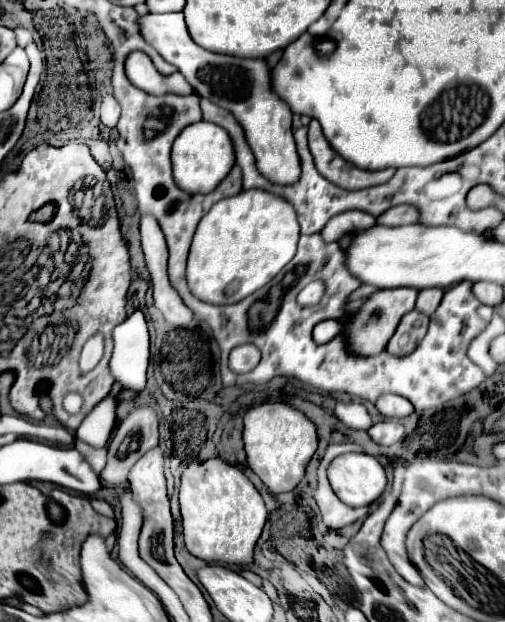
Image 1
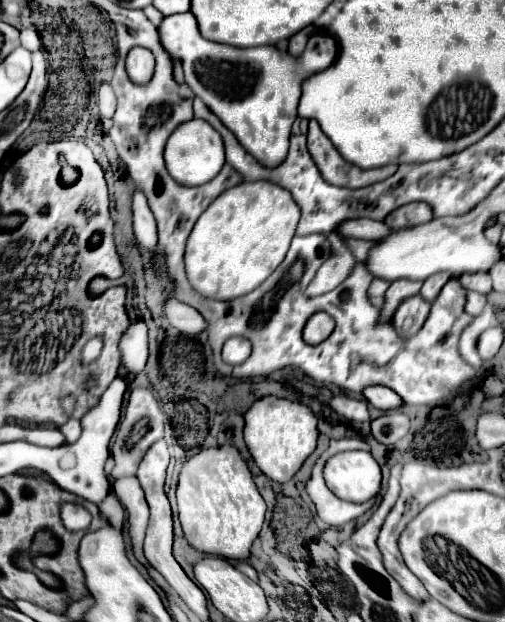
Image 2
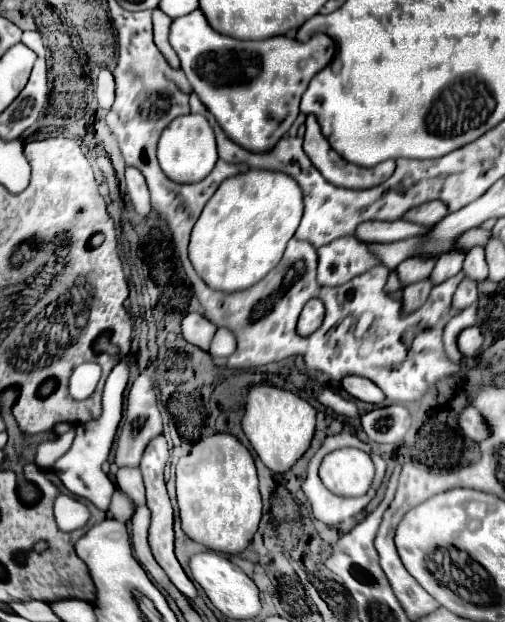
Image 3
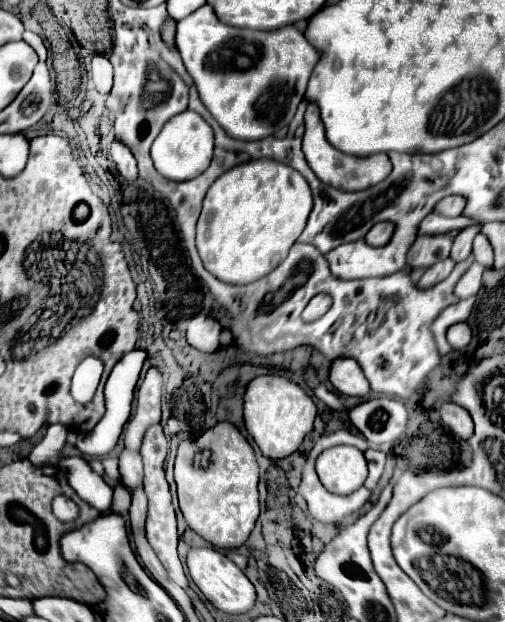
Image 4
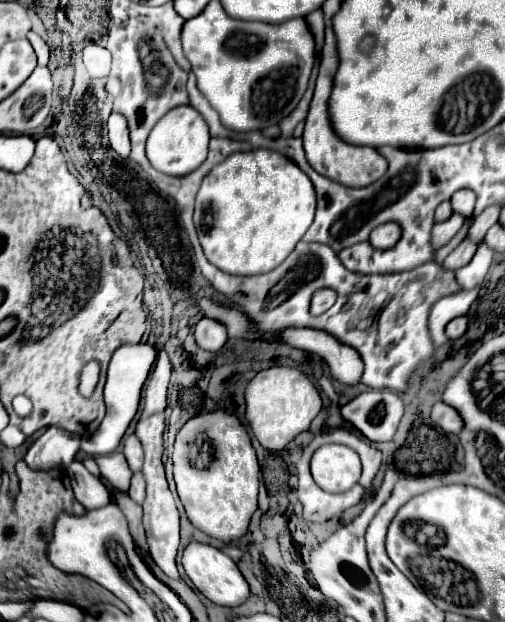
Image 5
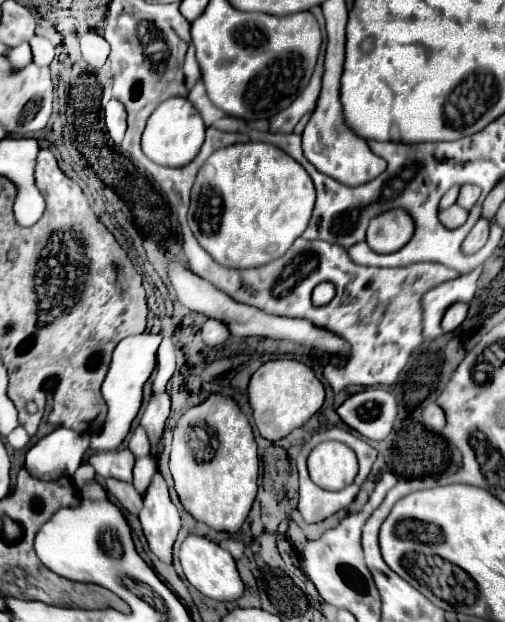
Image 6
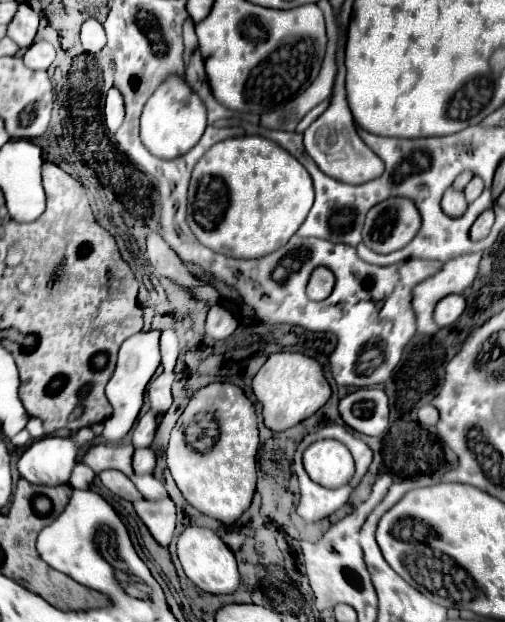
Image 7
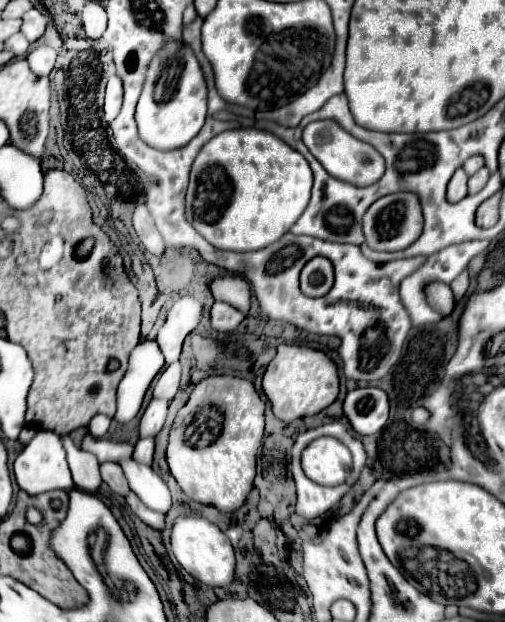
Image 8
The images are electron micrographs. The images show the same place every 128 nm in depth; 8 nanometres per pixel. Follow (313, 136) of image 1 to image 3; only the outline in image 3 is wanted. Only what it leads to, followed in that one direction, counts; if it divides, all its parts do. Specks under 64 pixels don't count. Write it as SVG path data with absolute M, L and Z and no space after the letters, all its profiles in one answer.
M314 116L306 118L306 136L304 136L304 152L312 160L312 164L322 172L322 176L334 186L346 188L372 188L388 180L396 168L394 160L386 160L374 168L362 168L346 162L338 152L334 152L328 140L322 136L320 126Z

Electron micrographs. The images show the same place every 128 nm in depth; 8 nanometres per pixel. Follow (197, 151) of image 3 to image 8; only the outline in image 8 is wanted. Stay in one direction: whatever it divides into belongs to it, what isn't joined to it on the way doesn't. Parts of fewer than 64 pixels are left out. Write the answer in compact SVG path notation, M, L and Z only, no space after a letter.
M168 42L152 60L142 96L136 106L140 138L156 150L184 148L204 126L206 120L206 82L192 50L184 42Z

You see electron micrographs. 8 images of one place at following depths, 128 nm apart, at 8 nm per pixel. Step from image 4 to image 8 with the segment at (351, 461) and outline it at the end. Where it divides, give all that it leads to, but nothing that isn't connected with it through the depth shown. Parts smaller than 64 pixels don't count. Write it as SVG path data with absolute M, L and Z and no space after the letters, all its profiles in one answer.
M318 438L302 452L302 470L318 484L342 484L350 474L350 450L334 438Z

